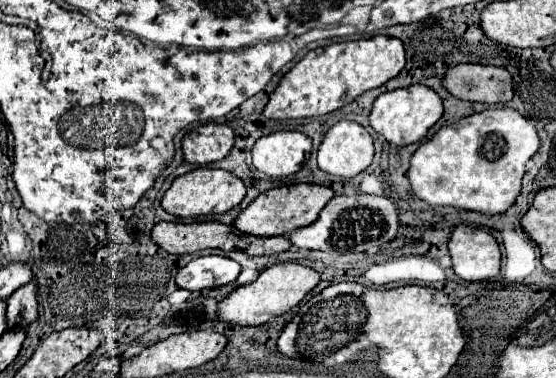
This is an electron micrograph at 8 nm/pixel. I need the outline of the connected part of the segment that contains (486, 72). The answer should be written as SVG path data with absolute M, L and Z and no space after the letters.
M457 65L443 77L443 87L463 101L507 103L513 97L513 79L505 67L491 65Z

